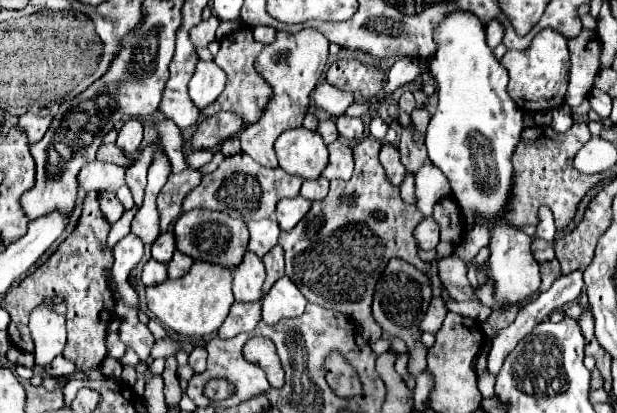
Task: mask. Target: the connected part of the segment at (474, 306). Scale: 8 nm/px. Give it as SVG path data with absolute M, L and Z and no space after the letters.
M473 298L465 301L445 300L445 306L449 311L471 318L480 324L485 322L492 313L492 310L483 305L479 300Z

